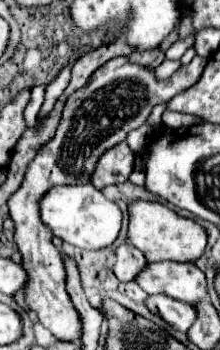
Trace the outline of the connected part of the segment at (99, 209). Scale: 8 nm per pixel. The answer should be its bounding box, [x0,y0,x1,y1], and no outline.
[40,185,122,249]

